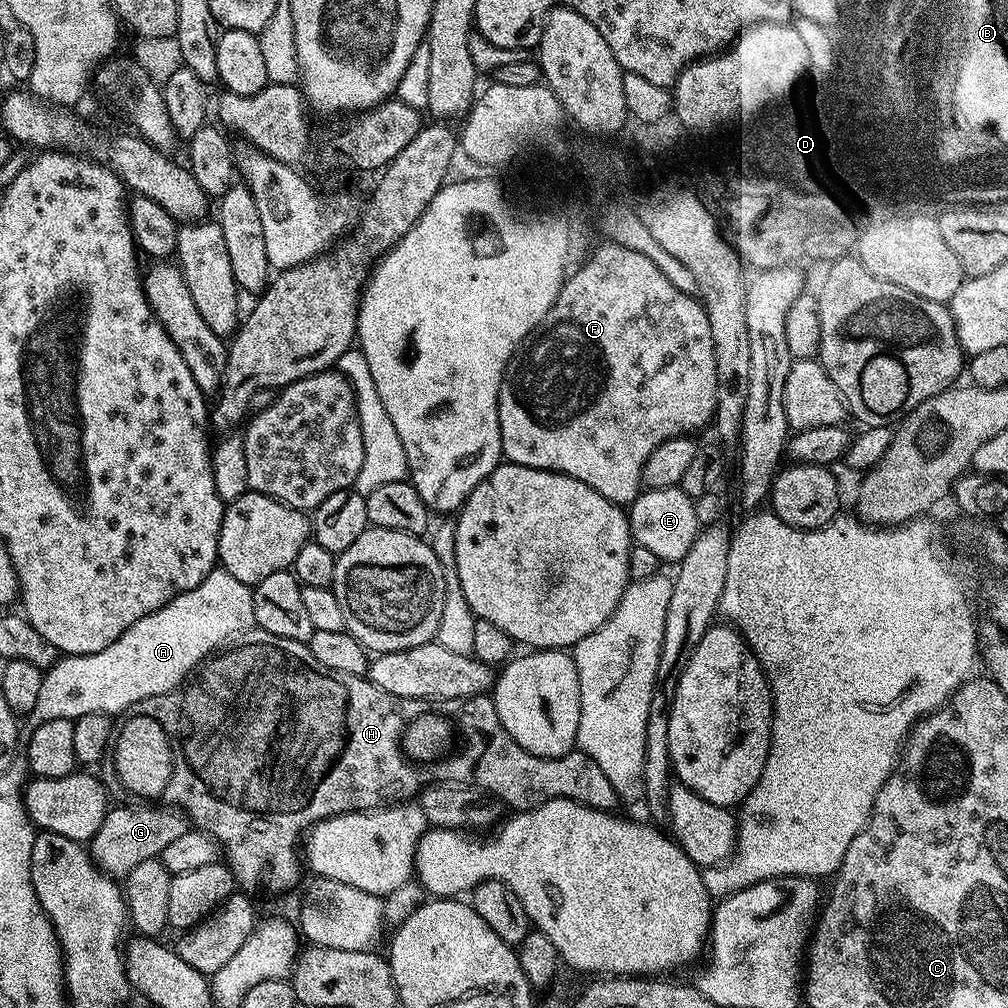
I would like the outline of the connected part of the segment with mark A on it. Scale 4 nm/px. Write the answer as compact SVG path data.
M213 570L194 590L178 594L158 610L138 618L106 650L81 656L61 655L44 672L34 709L25 715L26 722L19 727L19 743L26 746L30 735L45 722L57 718L75 722L79 716L95 712L115 717L134 706L134 702L166 694L177 688L209 652L254 627L252 588L234 578L234 574Z

